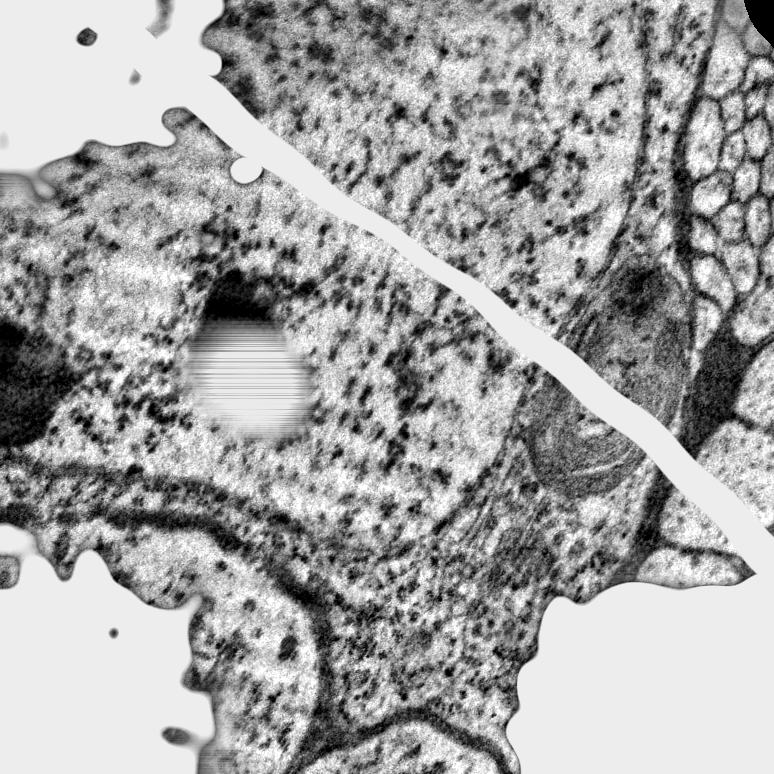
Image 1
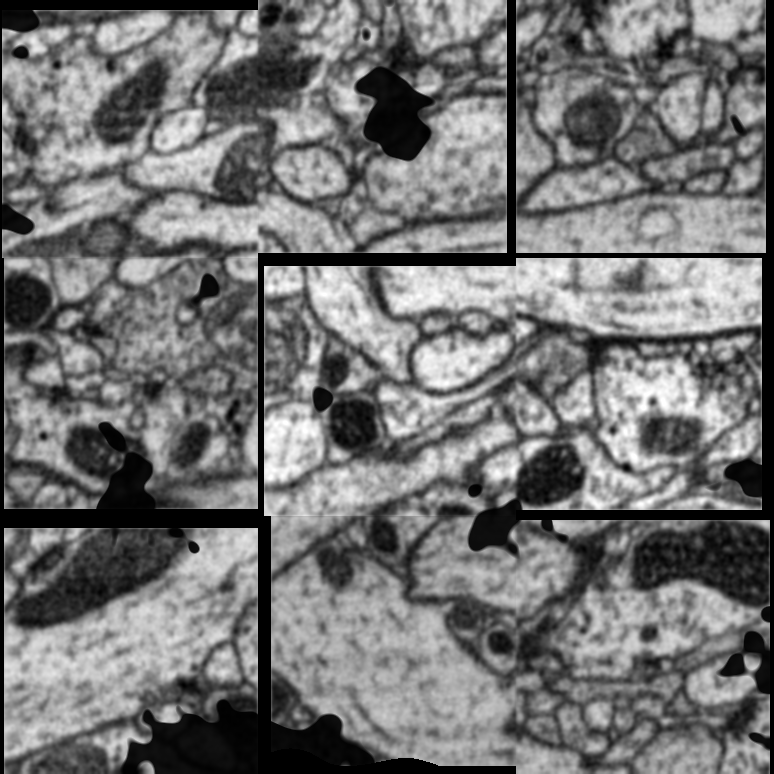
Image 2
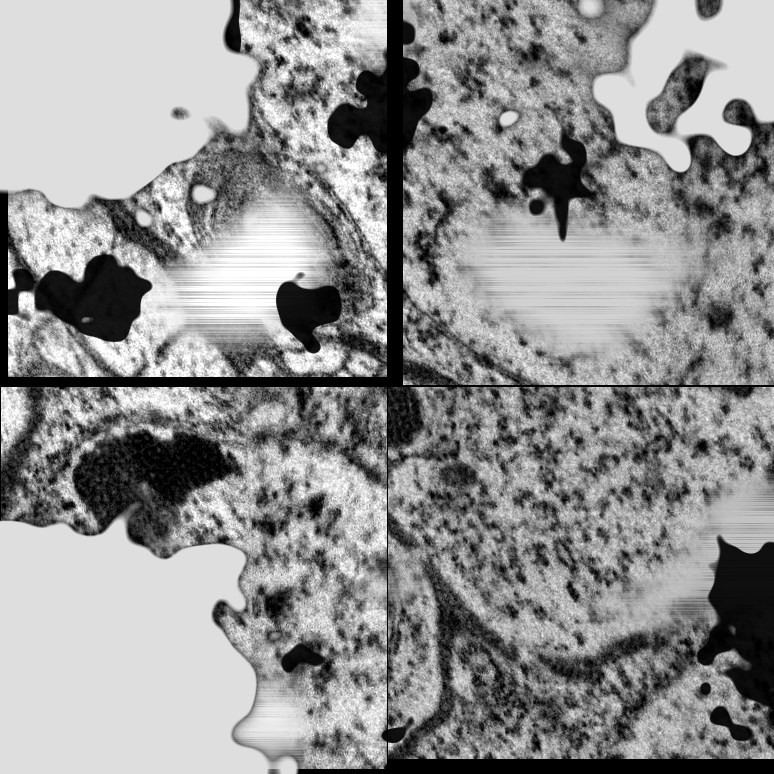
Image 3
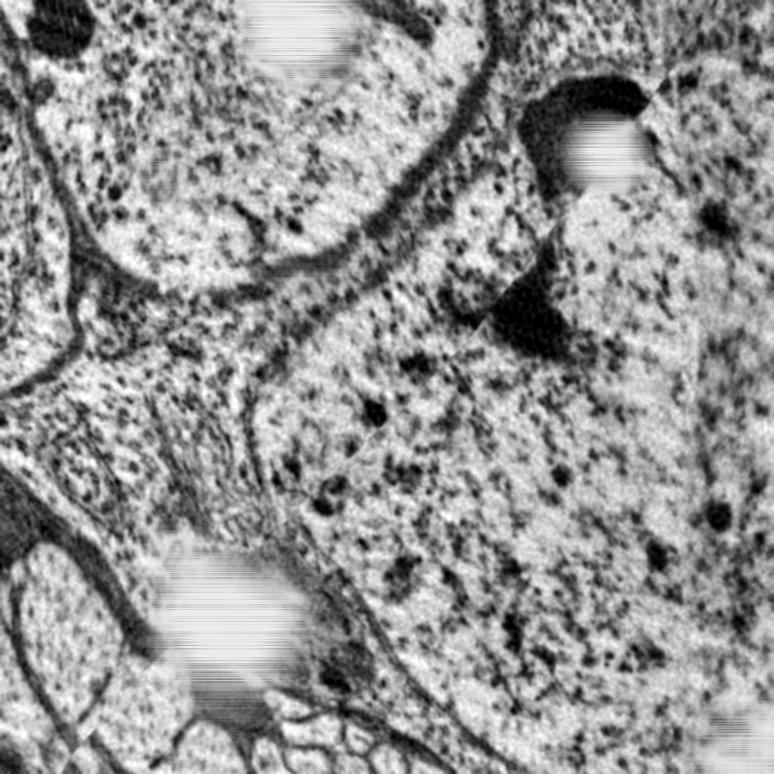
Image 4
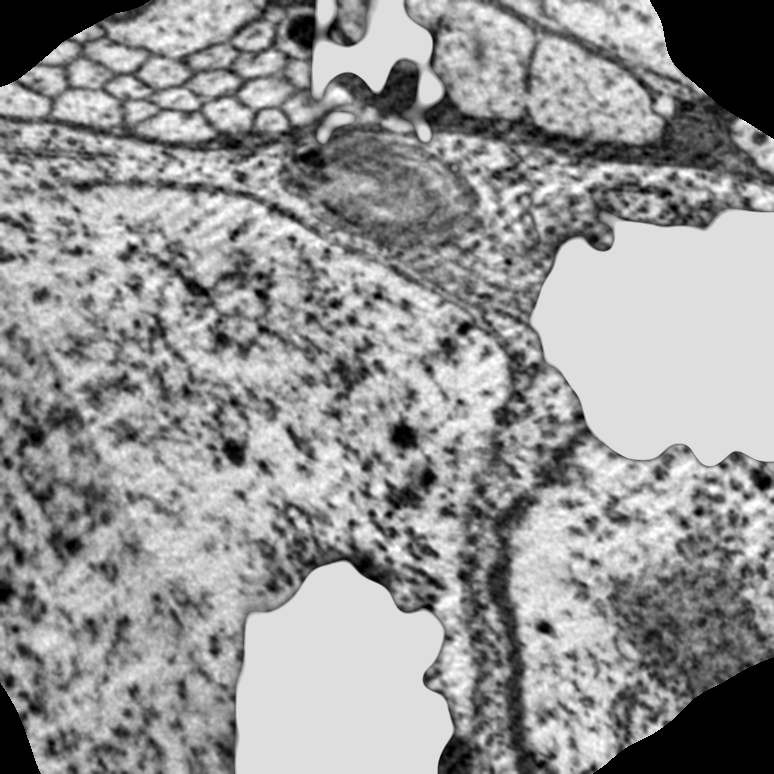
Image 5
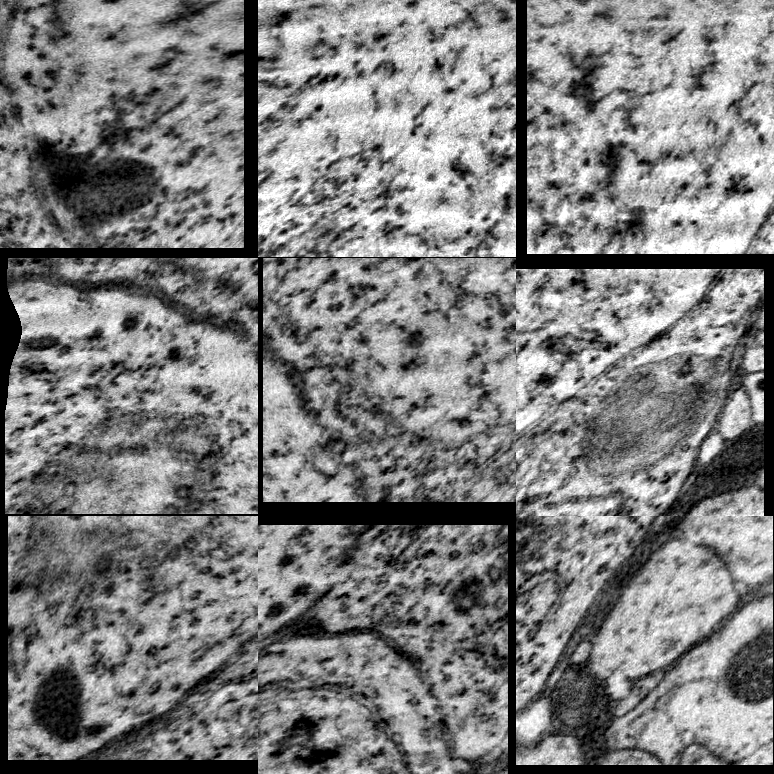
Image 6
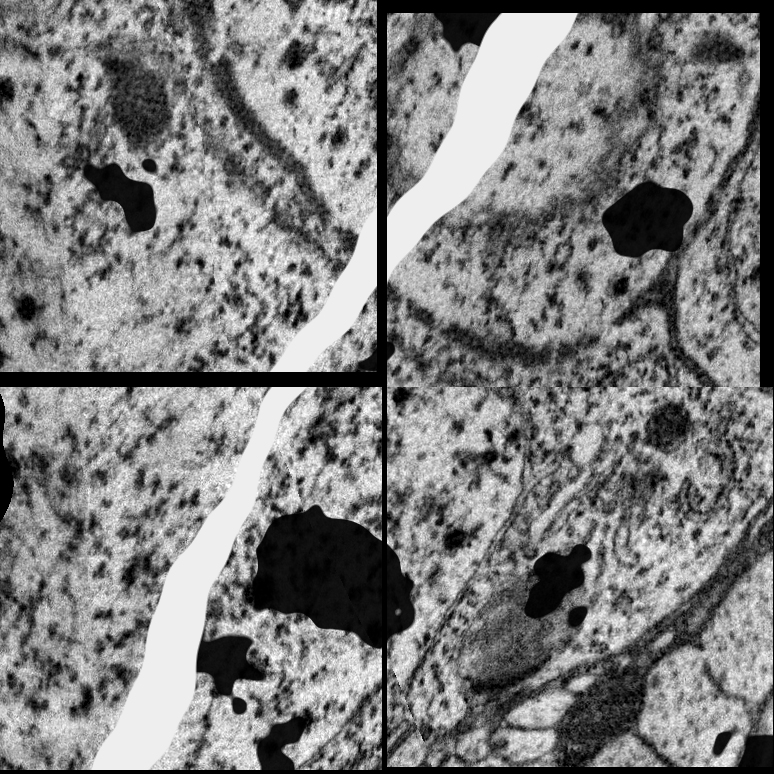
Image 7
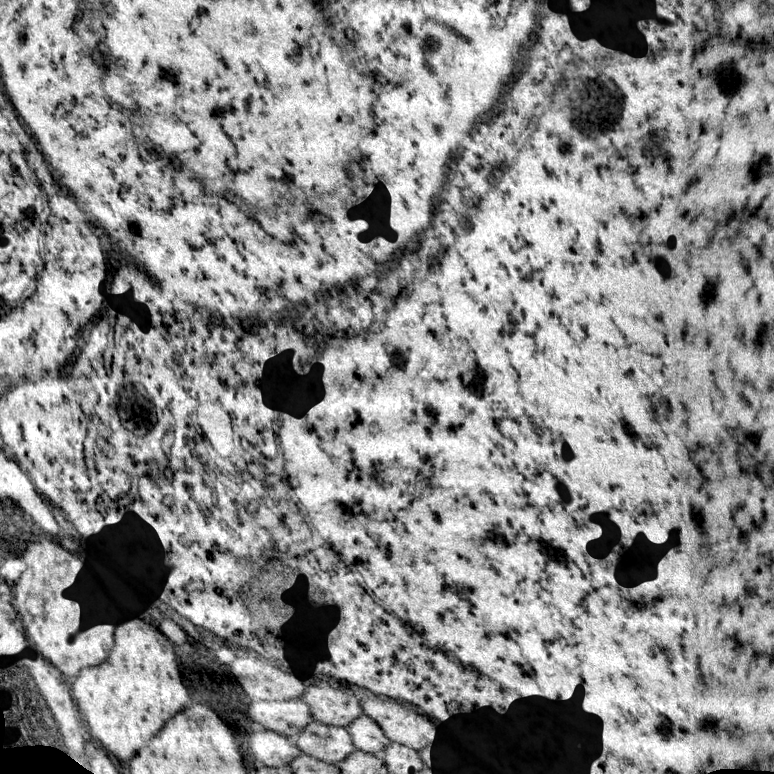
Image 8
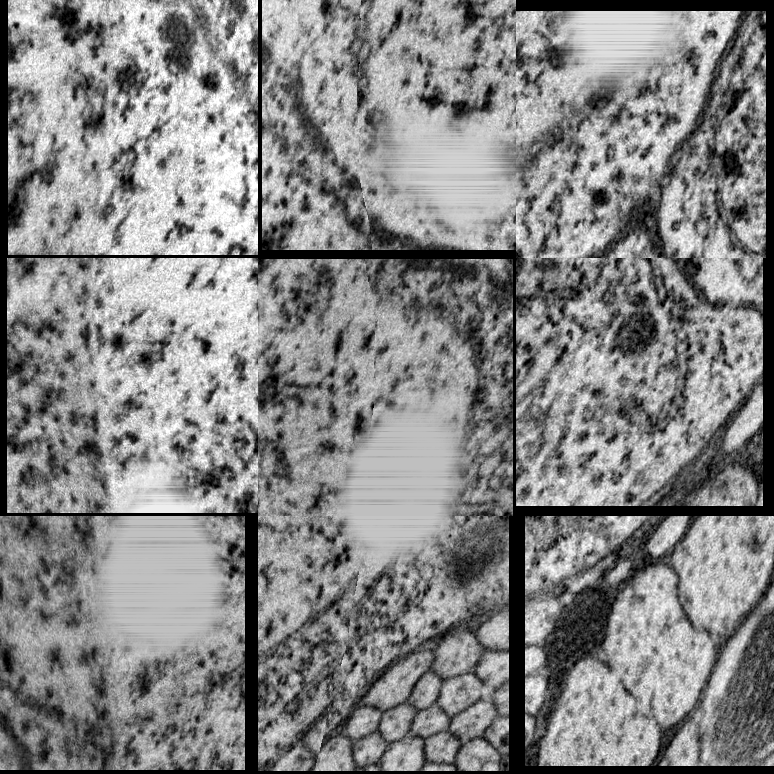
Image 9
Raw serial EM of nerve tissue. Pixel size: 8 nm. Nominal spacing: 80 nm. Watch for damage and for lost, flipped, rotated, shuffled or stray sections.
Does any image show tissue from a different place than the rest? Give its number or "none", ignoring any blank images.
2

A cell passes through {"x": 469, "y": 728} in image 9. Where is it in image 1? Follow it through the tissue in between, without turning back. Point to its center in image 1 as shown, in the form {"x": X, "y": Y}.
{"x": 758, "y": 228}

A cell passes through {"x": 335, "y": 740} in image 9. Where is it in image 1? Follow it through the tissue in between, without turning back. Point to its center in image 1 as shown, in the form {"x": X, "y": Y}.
{"x": 725, "y": 64}

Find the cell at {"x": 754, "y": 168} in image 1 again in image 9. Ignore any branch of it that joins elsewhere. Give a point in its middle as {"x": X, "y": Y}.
{"x": 430, "y": 721}

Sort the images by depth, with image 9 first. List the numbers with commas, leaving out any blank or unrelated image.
9, 8, 7, 6, 5, 4, 3, 1

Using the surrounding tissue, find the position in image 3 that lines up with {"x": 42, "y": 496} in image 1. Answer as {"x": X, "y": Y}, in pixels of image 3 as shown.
{"x": 16, "y": 464}

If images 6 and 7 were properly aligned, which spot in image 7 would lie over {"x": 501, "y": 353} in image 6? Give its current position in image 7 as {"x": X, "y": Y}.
{"x": 447, "y": 481}

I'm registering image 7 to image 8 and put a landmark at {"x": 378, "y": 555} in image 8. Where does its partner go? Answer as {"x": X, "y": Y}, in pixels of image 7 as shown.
{"x": 428, "y": 594}

